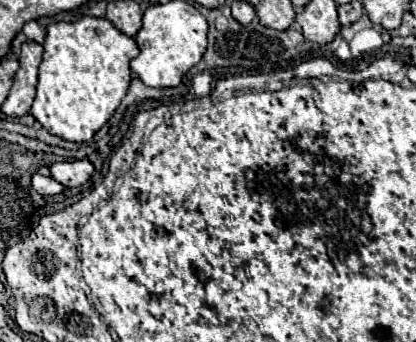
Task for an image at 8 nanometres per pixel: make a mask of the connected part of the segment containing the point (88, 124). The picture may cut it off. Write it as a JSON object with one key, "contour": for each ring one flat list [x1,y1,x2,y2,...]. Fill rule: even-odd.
{"contour":[[82,17,76,23,54,23,46,31,44,57,38,71,38,93,30,113,52,135,84,143,108,123,128,93,130,61,140,53,136,41,108,19]]}

